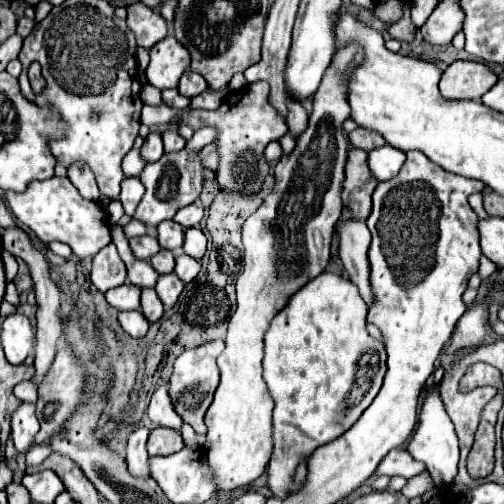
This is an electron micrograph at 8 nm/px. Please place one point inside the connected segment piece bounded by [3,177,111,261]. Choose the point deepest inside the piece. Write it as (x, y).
(52, 209)

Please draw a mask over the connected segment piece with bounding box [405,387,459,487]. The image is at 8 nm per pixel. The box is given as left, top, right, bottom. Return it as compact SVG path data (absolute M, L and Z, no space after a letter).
M431 387L425 393L421 411L419 411L419 425L417 431L413 435L413 439L407 443L405 447L417 461L427 465L427 471L431 473L433 481L437 487L445 487L451 485L451 481L457 475L457 463L459 463L459 445L457 445L457 435L453 429L453 423L445 411L445 405L441 401L441 395L437 391L437 387Z

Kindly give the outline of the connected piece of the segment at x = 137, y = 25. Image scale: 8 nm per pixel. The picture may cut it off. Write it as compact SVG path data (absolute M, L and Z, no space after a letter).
M131 3L127 7L127 25L135 33L137 45L143 49L151 49L157 41L167 37L167 23L161 13L143 3Z

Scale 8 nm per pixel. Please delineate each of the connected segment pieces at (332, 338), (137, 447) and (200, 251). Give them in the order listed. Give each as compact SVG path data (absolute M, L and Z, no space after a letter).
M321 273L299 289L287 303L287 307L275 315L265 335L265 359L263 379L275 401L273 409L273 455L267 467L269 489L275 497L283 497L291 491L293 473L301 461L305 461L319 445L325 445L341 437L371 405L379 393L385 377L385 345L373 339L367 329L367 305L361 299L357 287L335 273Z
M137 427L135 431L129 433L127 437L127 447L125 447L125 457L127 457L127 465L131 475L135 477L149 477L149 469L147 469L147 435L149 429L147 427Z
M191 227L185 231L183 253L187 253L193 259L201 259L205 255L205 245L207 245L207 239L199 227Z

